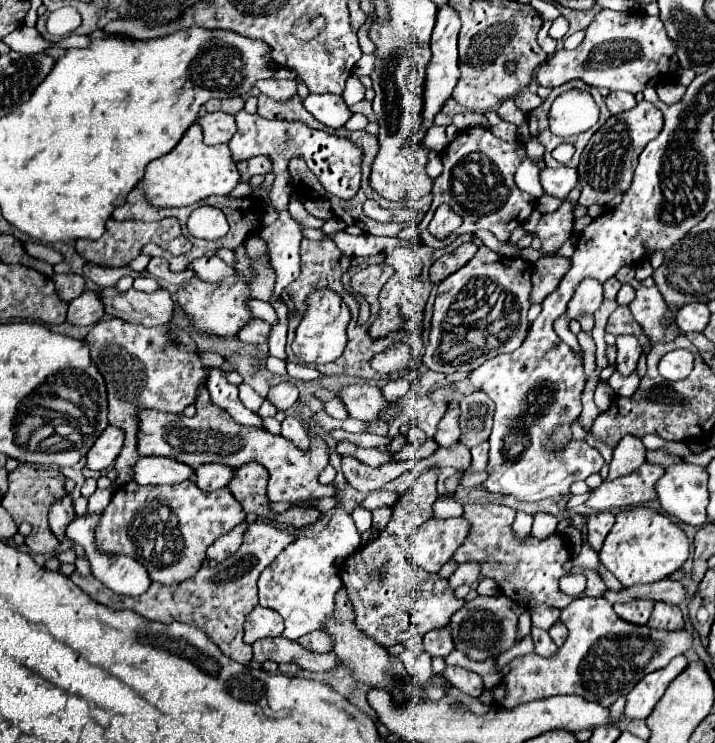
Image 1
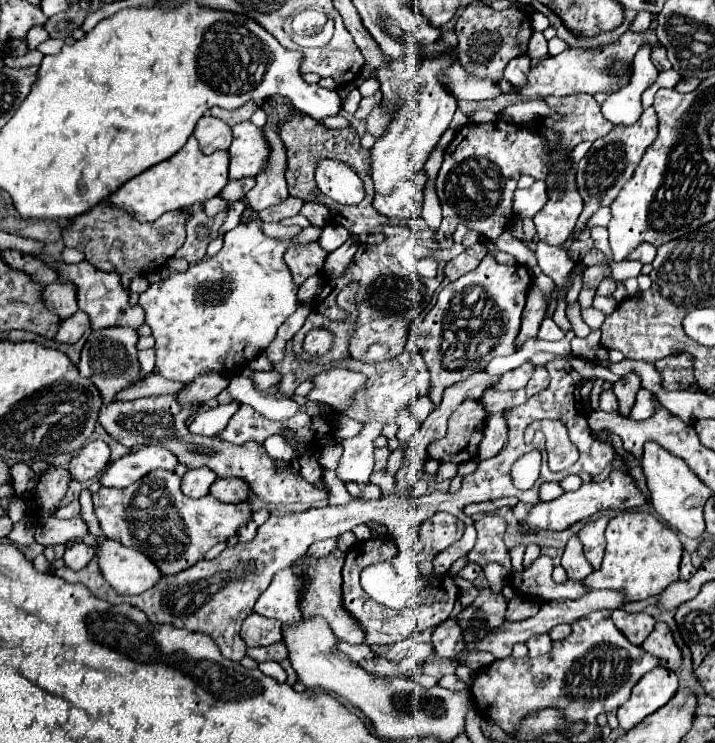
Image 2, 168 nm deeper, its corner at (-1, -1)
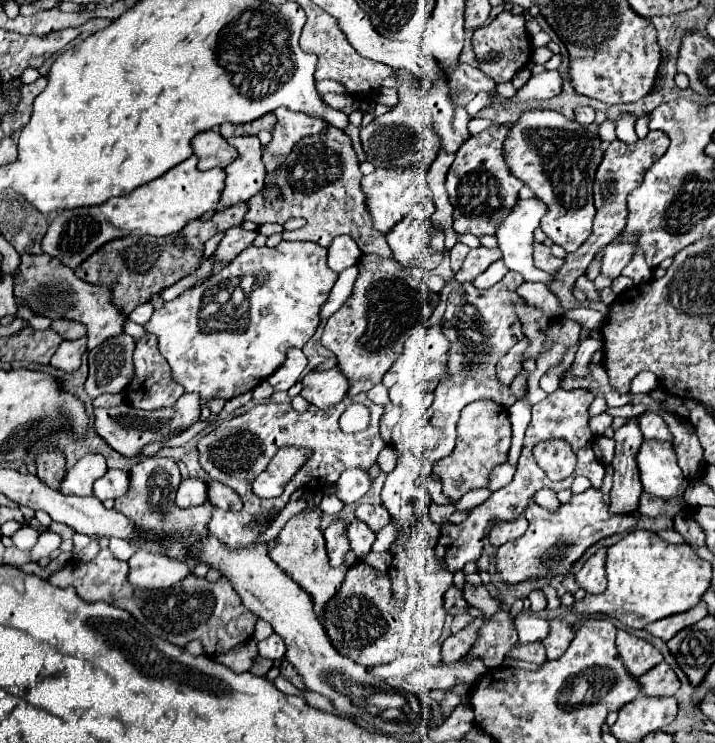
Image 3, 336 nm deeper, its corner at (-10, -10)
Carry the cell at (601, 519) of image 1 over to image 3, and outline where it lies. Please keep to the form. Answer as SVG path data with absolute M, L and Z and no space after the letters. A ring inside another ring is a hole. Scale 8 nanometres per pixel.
M600 549L594 557L590 557L586 561L586 565L580 569L580 573L576 573L576 583L586 593L598 595L598 593L602 593L606 589L604 557L606 557L606 549Z

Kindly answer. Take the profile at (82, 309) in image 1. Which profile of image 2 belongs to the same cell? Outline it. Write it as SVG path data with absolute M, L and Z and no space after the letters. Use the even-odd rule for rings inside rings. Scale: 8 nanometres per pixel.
M77 310L71 318L65 318L65 320L61 322L61 328L59 328L55 340L57 340L57 342L71 342L71 344L73 344L73 342L77 342L89 328L91 328L89 316L85 316L85 312L81 312L81 310Z

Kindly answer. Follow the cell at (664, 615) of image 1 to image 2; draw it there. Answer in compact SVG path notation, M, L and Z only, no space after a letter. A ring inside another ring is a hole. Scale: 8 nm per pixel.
M657 622L653 632L647 636L647 640L641 646L649 654L657 654L657 658L661 658L661 666L667 666L669 670L677 670L683 662L681 650L675 644L675 638L665 622Z

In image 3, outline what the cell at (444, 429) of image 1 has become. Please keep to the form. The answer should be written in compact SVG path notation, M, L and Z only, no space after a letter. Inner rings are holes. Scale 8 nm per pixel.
M474 401L460 411L460 419L456 423L456 447L454 451L434 463L432 473L442 483L442 493L448 497L450 503L456 503L464 493L488 487L488 475L496 465L508 461L510 449L510 419L508 409L498 405L496 401ZM462 481L462 483L458 483Z

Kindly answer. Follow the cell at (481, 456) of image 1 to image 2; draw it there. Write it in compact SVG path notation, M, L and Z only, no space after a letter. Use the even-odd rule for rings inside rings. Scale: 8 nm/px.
M501 411L496 413L495 416L487 418L485 430L483 430L483 440L479 444L479 450L477 450L475 460L481 462L481 460L491 458L493 454L497 454L501 450L501 446L505 446L507 442L507 431L505 411Z

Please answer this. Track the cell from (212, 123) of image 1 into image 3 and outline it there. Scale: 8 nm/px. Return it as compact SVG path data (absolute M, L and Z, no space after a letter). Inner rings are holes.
M206 131L206 133L198 133L192 141L194 147L194 155L198 155L198 169L206 171L212 167L220 167L224 169L226 165L230 165L236 159L236 151L234 147L230 147L226 143L226 139L214 131Z

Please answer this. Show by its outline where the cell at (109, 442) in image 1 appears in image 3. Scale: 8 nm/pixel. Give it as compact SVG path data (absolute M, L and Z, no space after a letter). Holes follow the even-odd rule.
M88 453L82 457L72 469L66 471L58 491L64 495L80 495L88 497L92 495L92 485L96 479L100 479L108 471L106 459L96 453Z

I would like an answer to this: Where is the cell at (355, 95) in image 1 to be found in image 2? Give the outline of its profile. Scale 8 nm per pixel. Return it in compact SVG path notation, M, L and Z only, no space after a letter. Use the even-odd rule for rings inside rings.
M353 88L353 90L347 94L345 102L343 102L343 110L349 112L349 114L355 114L355 110L357 110L357 106L359 106L359 100L361 100L361 92L359 92L357 88Z

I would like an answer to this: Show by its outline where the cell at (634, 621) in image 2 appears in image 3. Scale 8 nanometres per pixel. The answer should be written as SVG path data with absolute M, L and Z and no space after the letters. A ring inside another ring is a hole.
M618 631L616 647L618 647L618 653L620 653L622 661L624 661L626 671L634 679L638 679L640 675L644 675L646 671L650 671L652 667L656 667L662 661L662 655L660 655L660 651L656 647L628 635L626 631Z

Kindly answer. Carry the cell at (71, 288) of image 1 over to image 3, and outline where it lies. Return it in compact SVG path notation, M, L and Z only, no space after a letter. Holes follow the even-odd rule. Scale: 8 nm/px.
M64 319L52 321L50 329L52 329L52 331L56 331L62 339L80 339L80 337L84 337L84 335L86 335L86 327L82 327L80 323L64 321Z

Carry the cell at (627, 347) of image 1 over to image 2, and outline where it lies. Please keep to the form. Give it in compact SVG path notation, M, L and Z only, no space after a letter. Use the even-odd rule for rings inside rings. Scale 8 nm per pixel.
M635 372L625 374L621 380L617 380L613 384L613 392L619 398L619 412L621 414L629 416L629 410L633 406L633 398L635 398L635 394L637 394L639 388L641 388L641 378Z

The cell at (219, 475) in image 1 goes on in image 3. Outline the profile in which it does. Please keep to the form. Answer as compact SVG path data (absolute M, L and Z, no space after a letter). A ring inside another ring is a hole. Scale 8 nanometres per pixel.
M184 479L178 487L174 503L184 509L190 505L204 505L206 503L206 483L200 479Z

